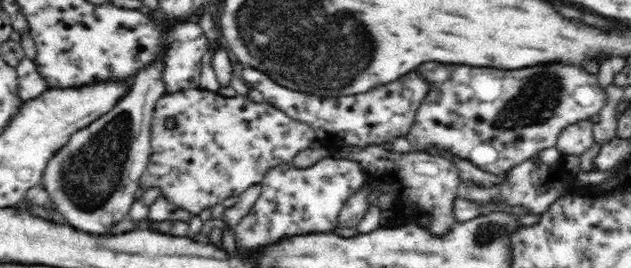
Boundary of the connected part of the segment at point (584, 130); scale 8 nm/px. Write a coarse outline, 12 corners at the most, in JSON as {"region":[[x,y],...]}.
{"region":[[588,119],[567,126],[557,151],[581,156],[594,144],[594,122]]}

